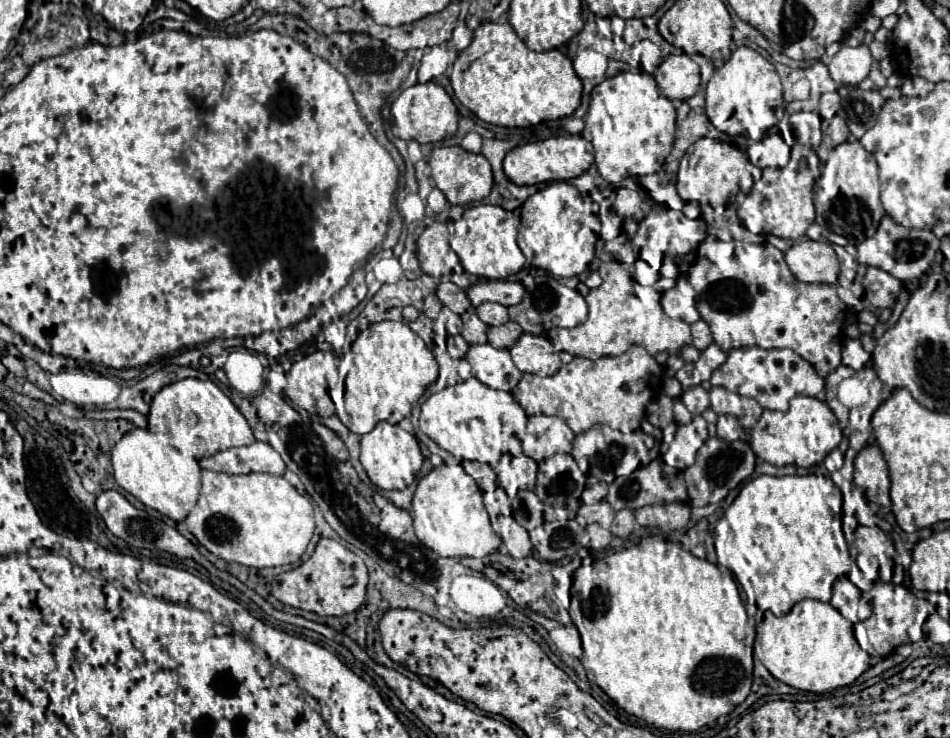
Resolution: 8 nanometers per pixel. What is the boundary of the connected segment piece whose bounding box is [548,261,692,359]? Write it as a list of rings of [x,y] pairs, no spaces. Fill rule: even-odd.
[[[618,261],[602,263],[598,273],[602,275],[602,285],[586,295],[586,303],[590,309],[588,319],[574,329],[554,327],[548,331],[548,339],[558,353],[566,351],[574,357],[600,359],[606,355],[622,355],[630,345],[640,345],[650,355],[656,355],[660,351],[674,355],[684,345],[692,345],[690,325],[680,319],[668,317],[660,305],[662,293],[654,287],[642,287],[640,283],[636,283],[630,265]]]

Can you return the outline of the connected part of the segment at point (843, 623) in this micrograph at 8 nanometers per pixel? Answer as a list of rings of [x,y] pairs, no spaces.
[[[804,599],[792,607],[790,613],[776,617],[772,613],[764,613],[764,621],[756,628],[754,641],[754,658],[758,659],[778,681],[812,693],[826,693],[832,689],[846,687],[854,683],[868,667],[870,667],[870,655],[860,649],[852,623],[844,619],[830,603],[822,603],[816,599]]]

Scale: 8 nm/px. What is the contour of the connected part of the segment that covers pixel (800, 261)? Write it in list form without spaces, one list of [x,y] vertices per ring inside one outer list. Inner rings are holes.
[[[798,241],[786,251],[786,263],[804,283],[836,283],[838,279],[838,257],[830,243]]]

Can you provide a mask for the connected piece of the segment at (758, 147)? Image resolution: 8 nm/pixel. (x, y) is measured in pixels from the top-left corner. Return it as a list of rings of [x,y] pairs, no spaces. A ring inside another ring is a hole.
[[[768,135],[748,147],[748,159],[760,169],[784,167],[790,161],[790,147],[780,135]]]

